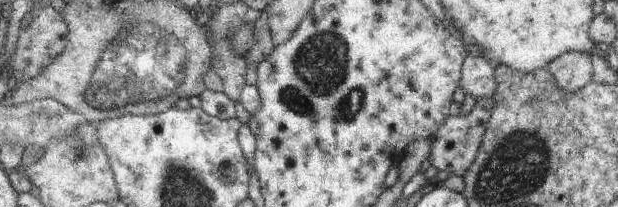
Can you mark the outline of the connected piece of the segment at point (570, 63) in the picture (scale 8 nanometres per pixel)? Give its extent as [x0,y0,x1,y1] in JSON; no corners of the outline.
[544,53,592,93]

